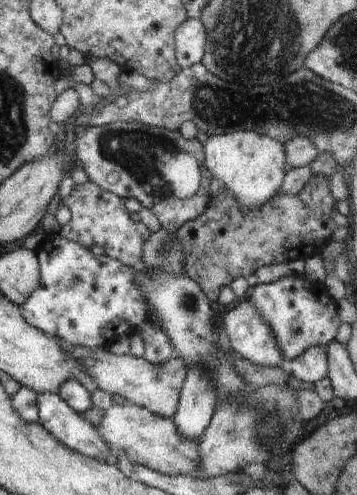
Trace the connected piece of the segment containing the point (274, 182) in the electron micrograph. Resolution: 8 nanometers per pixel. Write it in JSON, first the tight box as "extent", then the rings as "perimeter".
{"extent":[203,130,288,210],"perimeter":[[[238,130],[210,136],[203,147],[205,151],[205,166],[208,168],[210,175],[217,177],[222,183],[222,192],[230,192],[236,197],[240,210],[261,206],[280,191],[288,165],[285,158],[284,145],[274,138],[257,134],[255,131]]]}

